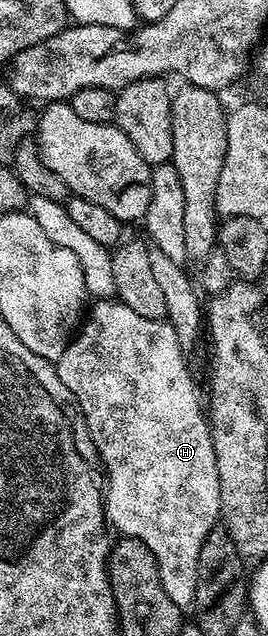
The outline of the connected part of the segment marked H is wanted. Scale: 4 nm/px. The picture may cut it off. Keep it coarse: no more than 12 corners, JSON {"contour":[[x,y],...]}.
{"contour":[[94,303],[55,369],[110,527],[187,610],[221,520],[166,319]]}

